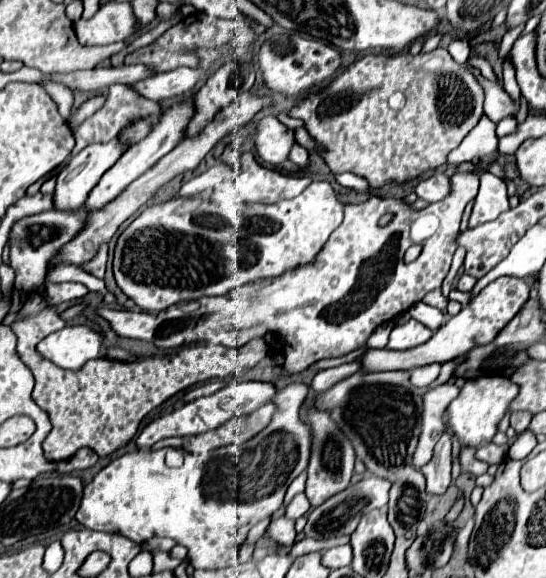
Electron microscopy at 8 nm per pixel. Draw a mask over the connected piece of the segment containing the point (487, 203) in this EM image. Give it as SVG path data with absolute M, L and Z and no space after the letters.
M490 171L479 172L479 177L480 185L476 201L474 201L472 217L470 217L470 227L478 223L486 223L494 219L498 213L510 209L504 179L492 175Z

